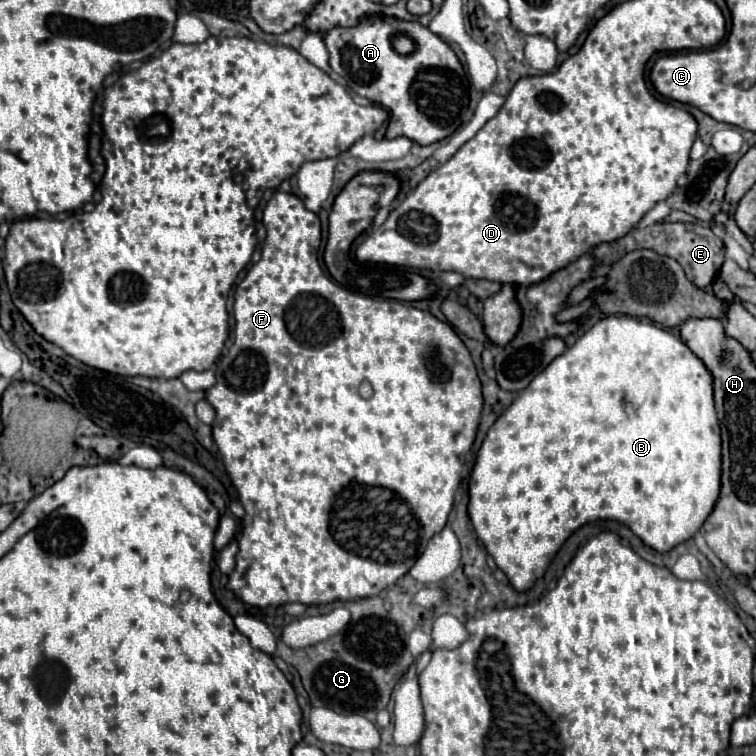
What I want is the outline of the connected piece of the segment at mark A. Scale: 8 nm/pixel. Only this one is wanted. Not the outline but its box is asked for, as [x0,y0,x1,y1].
[324,14,470,144]

